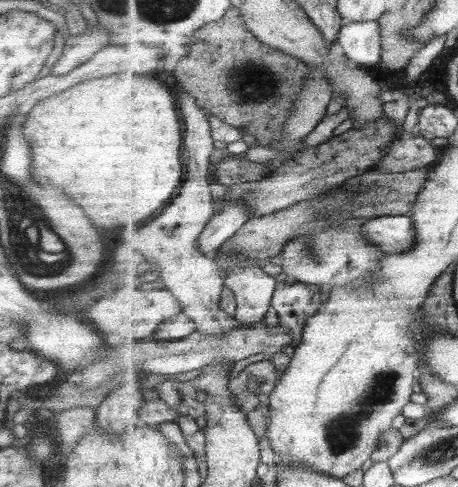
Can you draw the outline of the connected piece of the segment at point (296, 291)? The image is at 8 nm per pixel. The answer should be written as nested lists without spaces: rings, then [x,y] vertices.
[[[279,281],[272,298],[272,307],[277,313],[280,323],[292,334],[292,343],[281,352],[269,358],[276,364],[278,376],[290,366],[296,348],[302,343],[302,334],[306,323],[321,310],[323,292],[321,285],[307,284],[297,281],[292,284]]]

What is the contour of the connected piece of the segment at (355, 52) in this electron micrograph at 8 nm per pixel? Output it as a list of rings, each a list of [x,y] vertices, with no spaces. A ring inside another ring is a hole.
[[[378,20],[345,21],[338,38],[338,50],[361,68],[380,66],[382,29]]]

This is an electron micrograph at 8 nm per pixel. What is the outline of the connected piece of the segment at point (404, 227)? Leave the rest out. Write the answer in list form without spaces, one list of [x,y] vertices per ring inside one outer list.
[[[383,215],[358,224],[362,227],[362,234],[386,254],[410,251],[415,244],[416,232],[409,215]]]

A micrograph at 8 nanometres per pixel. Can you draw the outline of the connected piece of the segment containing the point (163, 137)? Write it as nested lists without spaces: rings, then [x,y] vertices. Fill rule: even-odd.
[[[111,74],[79,82],[59,94],[39,100],[26,114],[23,136],[31,148],[31,174],[37,182],[61,188],[101,230],[140,225],[161,212],[180,191],[183,177],[181,146],[185,128],[177,98],[155,74]]]

